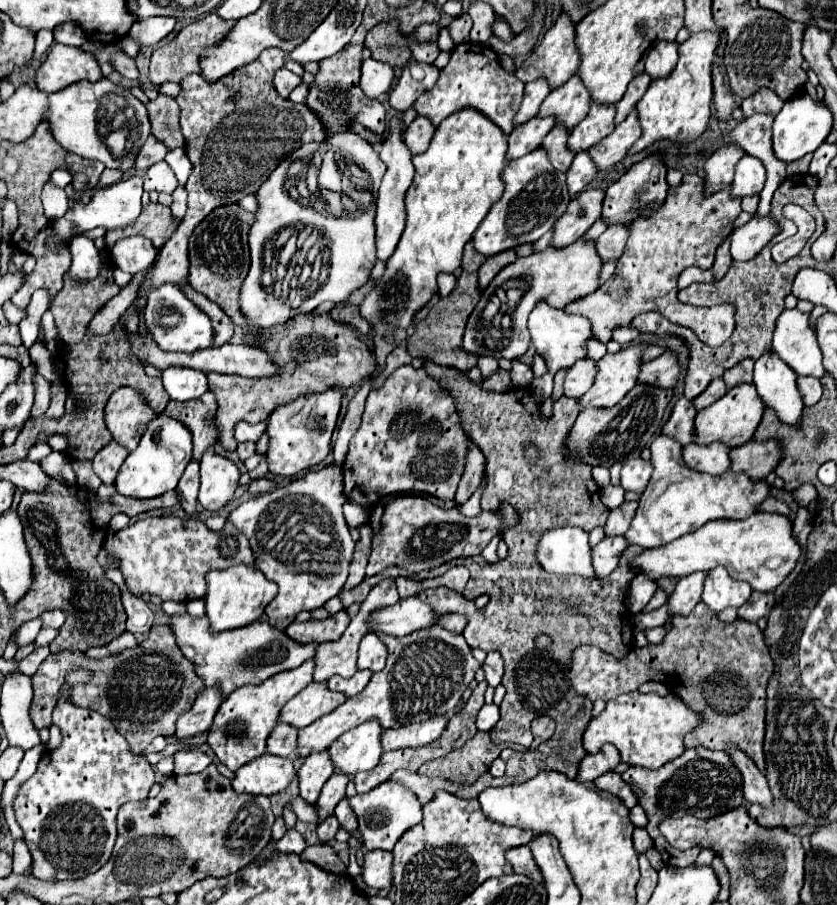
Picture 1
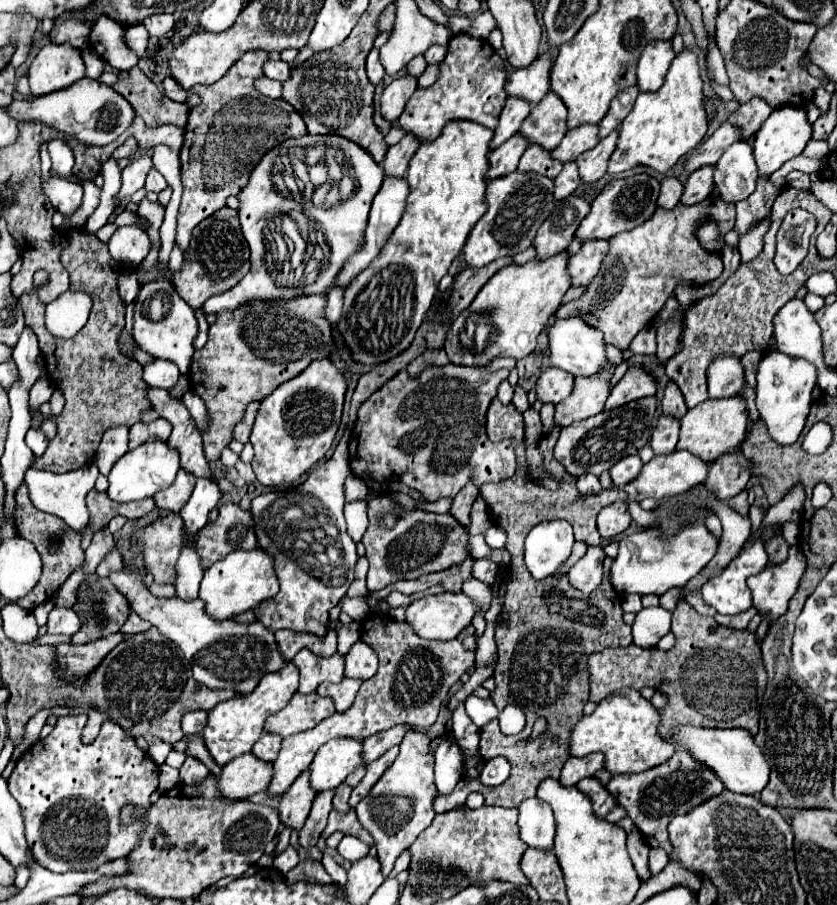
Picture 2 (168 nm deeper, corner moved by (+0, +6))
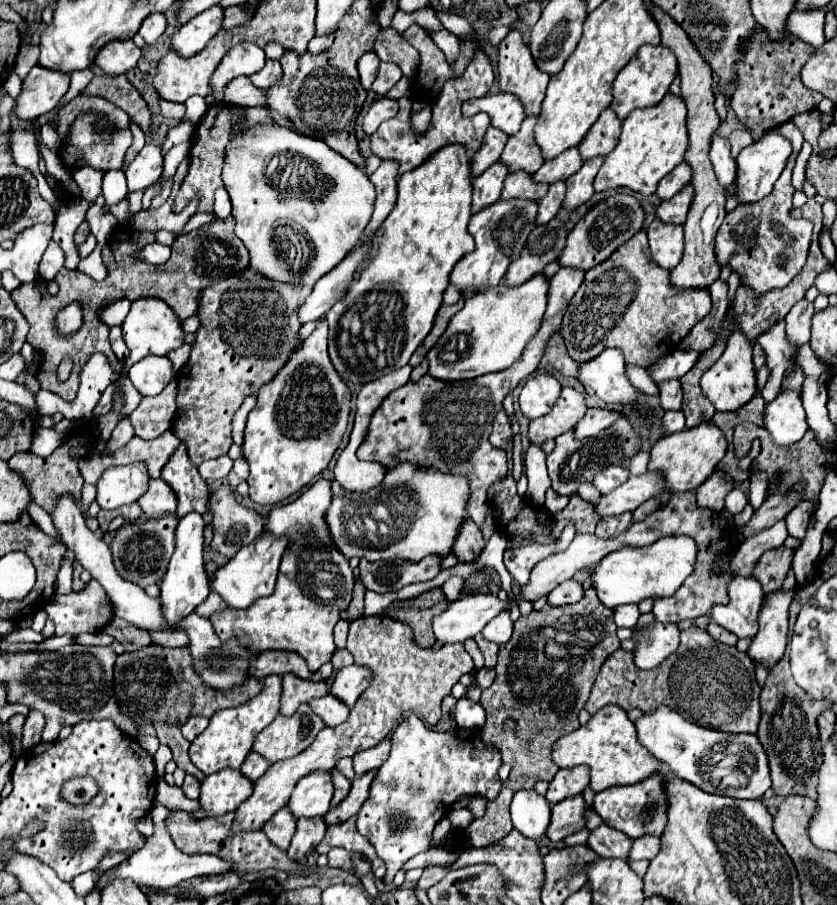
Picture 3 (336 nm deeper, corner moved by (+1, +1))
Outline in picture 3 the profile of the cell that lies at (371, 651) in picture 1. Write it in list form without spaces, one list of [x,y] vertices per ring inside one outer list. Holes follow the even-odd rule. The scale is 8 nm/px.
[[[352,663],[336,673],[330,691],[338,699],[342,699],[348,707],[352,707],[368,685],[370,685],[370,669],[366,669],[366,665]]]

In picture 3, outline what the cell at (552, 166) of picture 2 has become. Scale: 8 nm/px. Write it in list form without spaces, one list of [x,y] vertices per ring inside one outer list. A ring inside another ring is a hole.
[[[510,173],[504,181],[502,199],[514,199],[514,197],[526,197],[526,199],[542,199],[548,193],[550,185],[534,185],[534,179],[530,173]]]

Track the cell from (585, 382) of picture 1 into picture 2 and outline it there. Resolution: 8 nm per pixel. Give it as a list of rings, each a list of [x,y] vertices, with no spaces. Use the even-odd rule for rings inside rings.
[[[545,368],[535,384],[535,394],[537,400],[547,404],[557,404],[561,400],[565,400],[571,394],[573,388],[573,376],[567,376],[567,372],[563,372],[561,368]]]

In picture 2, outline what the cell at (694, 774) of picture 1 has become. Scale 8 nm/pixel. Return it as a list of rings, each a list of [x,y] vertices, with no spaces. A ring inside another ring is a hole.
[[[675,750],[667,762],[643,774],[613,776],[607,784],[607,790],[615,798],[615,804],[625,808],[627,816],[633,820],[651,848],[663,848],[665,852],[671,852],[671,842],[667,840],[667,824],[677,814],[685,814],[697,804],[703,804],[705,800],[723,792],[723,782],[709,768],[703,768],[703,764],[691,760],[689,752]]]

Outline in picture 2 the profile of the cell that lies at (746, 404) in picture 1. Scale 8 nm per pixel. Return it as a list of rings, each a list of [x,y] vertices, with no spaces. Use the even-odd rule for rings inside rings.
[[[735,396],[731,400],[705,400],[691,408],[681,418],[681,436],[675,450],[687,450],[701,458],[703,462],[711,464],[719,456],[731,452],[741,444],[745,438],[745,426],[747,426],[747,406],[741,396]]]

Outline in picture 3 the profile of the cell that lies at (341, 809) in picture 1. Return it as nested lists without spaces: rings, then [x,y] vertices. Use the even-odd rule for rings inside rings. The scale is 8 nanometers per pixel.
[[[334,769],[334,773],[332,773],[332,779],[334,779],[334,797],[332,797],[332,807],[336,807],[346,795],[348,795],[348,791],[350,791],[350,781],[340,773],[340,771],[336,771]]]

